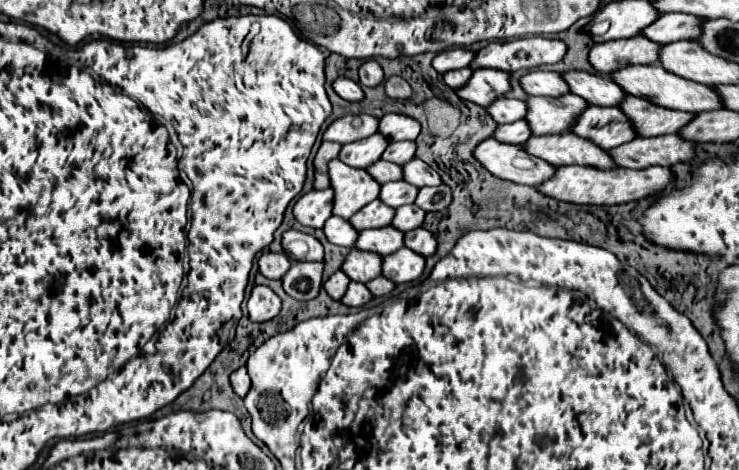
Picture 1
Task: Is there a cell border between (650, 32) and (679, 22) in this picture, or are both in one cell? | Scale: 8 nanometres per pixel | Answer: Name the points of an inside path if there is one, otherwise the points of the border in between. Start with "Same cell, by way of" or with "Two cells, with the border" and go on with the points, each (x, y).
Same cell, by way of (665, 31)

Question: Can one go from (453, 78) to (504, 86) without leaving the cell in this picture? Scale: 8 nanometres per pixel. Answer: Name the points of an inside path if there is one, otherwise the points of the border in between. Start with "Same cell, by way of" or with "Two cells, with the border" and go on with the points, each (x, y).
Two cells, with the border (457, 90), (461, 89), (472, 78), (473, 70)

